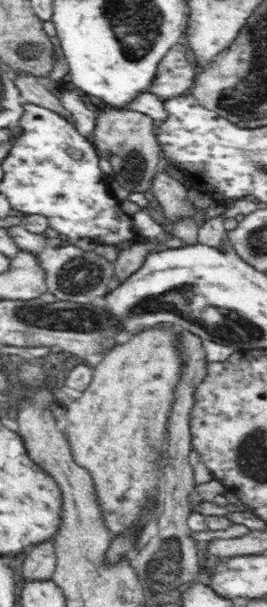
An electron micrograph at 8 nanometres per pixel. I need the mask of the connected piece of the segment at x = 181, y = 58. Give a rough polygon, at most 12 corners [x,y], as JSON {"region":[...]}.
{"region":[[189,46],[159,62],[149,91],[161,101],[187,94],[198,70]]}

